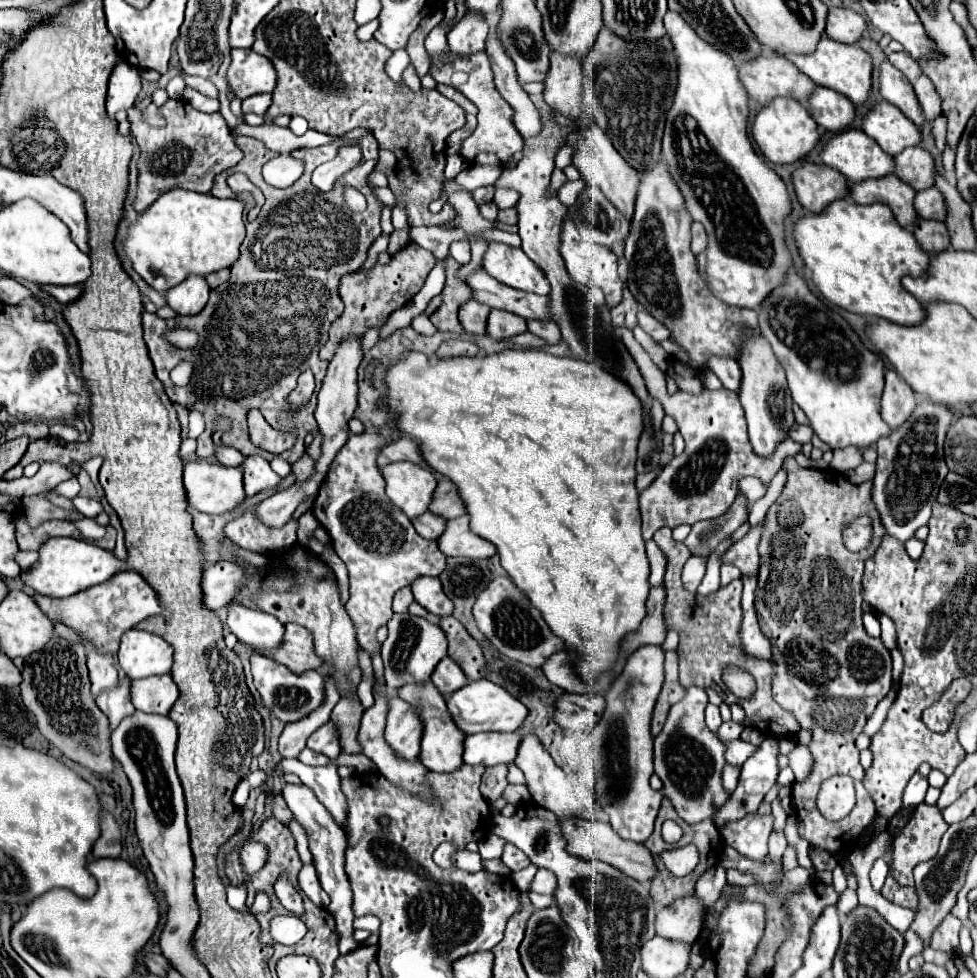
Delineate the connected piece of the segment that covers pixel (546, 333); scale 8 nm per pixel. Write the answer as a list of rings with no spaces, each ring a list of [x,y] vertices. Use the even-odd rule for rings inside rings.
[[[529,319],[527,321],[527,325],[529,325],[529,331],[531,333],[535,333],[535,335],[539,335],[539,337],[543,337],[549,345],[555,345],[555,343],[559,343],[559,339],[561,339],[561,333],[559,333],[559,327],[557,327],[557,323],[555,321],[539,321],[539,319]]]

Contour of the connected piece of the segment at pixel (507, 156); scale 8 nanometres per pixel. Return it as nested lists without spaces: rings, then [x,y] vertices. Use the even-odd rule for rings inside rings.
[[[481,51],[481,53],[469,55],[469,57],[455,57],[455,59],[451,59],[451,63],[443,63],[439,67],[433,67],[431,69],[431,77],[437,83],[455,87],[467,99],[471,99],[479,109],[479,115],[477,115],[479,125],[477,125],[477,129],[473,131],[473,135],[469,139],[465,139],[461,143],[461,151],[459,153],[463,155],[463,159],[467,159],[469,163],[483,163],[483,165],[499,167],[501,171],[513,169],[517,165],[515,159],[513,159],[513,153],[523,149],[523,139],[517,135],[517,129],[515,129],[515,125],[511,121],[513,111],[511,111],[509,103],[499,95],[499,91],[495,87],[491,61],[489,61],[487,53]]]

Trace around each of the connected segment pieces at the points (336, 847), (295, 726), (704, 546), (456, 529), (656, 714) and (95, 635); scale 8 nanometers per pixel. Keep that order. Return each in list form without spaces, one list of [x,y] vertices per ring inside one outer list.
[[[287,783],[281,791],[287,807],[293,811],[293,817],[297,823],[301,823],[301,827],[307,833],[309,839],[309,849],[313,853],[313,863],[321,881],[321,887],[325,889],[325,893],[331,897],[331,905],[327,907],[329,913],[335,917],[336,929],[339,936],[338,949],[341,955],[345,955],[357,949],[357,941],[353,938],[353,921],[355,921],[355,913],[351,913],[351,887],[349,887],[349,879],[345,875],[343,869],[343,859],[345,859],[345,847],[347,847],[347,835],[343,833],[343,829],[335,823],[335,819],[331,817],[329,811],[325,811],[323,803],[319,803],[319,799],[315,799],[313,791],[307,785],[291,785]]]
[[[325,675],[325,701],[323,701],[323,705],[317,711],[313,711],[309,717],[285,725],[285,729],[283,729],[283,733],[279,737],[279,753],[281,753],[281,757],[299,759],[299,753],[307,747],[305,739],[313,731],[317,731],[323,723],[327,723],[329,713],[331,713],[331,709],[335,707],[337,701],[339,701],[337,689],[335,689],[331,677]]]
[[[737,495],[727,515],[695,523],[683,543],[693,555],[707,557],[721,543],[721,539],[731,535],[745,519],[747,519],[747,499],[743,495]]]
[[[469,515],[447,521],[443,535],[437,539],[439,549],[447,557],[471,557],[489,559],[495,555],[495,545],[477,537],[469,529]]]
[[[667,651],[665,653],[665,683],[661,689],[661,695],[655,703],[655,711],[653,711],[653,719],[651,719],[651,735],[659,735],[659,731],[663,729],[663,723],[667,719],[669,707],[677,701],[683,699],[685,689],[679,685],[677,679],[677,653],[675,651]]]
[[[119,571],[109,581],[101,585],[93,585],[65,599],[51,599],[43,595],[33,595],[33,599],[49,619],[65,623],[67,627],[77,631],[95,651],[103,655],[109,653],[113,657],[117,655],[121,635],[127,629],[133,629],[139,621],[161,613],[161,605],[155,591],[135,571]]]

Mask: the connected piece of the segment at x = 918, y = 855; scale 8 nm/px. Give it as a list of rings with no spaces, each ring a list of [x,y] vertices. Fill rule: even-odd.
[[[921,803],[915,811],[913,817],[905,823],[905,827],[895,835],[893,839],[893,851],[891,851],[891,877],[899,883],[899,885],[911,885],[913,883],[913,867],[921,861],[929,861],[937,855],[939,851],[939,841],[943,837],[943,833],[947,831],[947,823],[941,815],[941,811],[937,807],[925,805]]]

